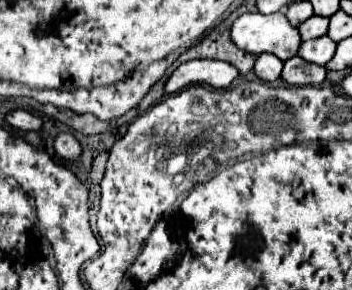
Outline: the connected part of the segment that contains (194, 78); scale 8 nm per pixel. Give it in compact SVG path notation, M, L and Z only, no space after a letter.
M189 60L181 64L165 82L165 92L175 94L191 84L209 84L213 88L227 88L239 72L221 60Z

